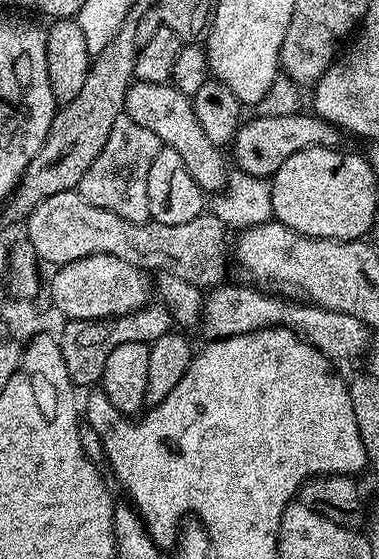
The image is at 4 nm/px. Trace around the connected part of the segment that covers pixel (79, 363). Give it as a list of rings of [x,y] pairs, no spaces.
[[[151,302],[126,316],[112,316],[109,320],[66,320],[63,325],[58,336],[58,345],[62,347],[64,366],[68,366],[71,382],[82,390],[101,381],[104,362],[108,362],[108,354],[112,354],[116,346],[124,346],[124,342],[149,345],[160,338],[160,334],[168,334],[175,327],[169,308],[162,302]]]

